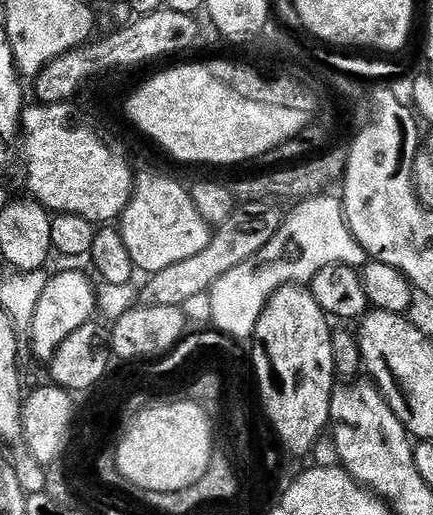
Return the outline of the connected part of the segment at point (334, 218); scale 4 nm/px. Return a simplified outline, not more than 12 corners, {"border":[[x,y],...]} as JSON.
{"border":[[305,198],[282,220],[292,245],[283,278],[311,282],[319,269],[368,258],[341,200]]}

